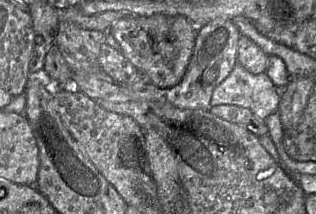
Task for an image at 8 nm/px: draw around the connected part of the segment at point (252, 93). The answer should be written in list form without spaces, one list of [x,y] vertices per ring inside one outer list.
[[[236,62],[229,76],[214,89],[210,104],[242,107],[264,120],[278,111],[280,99],[280,90],[266,72],[252,74]]]

